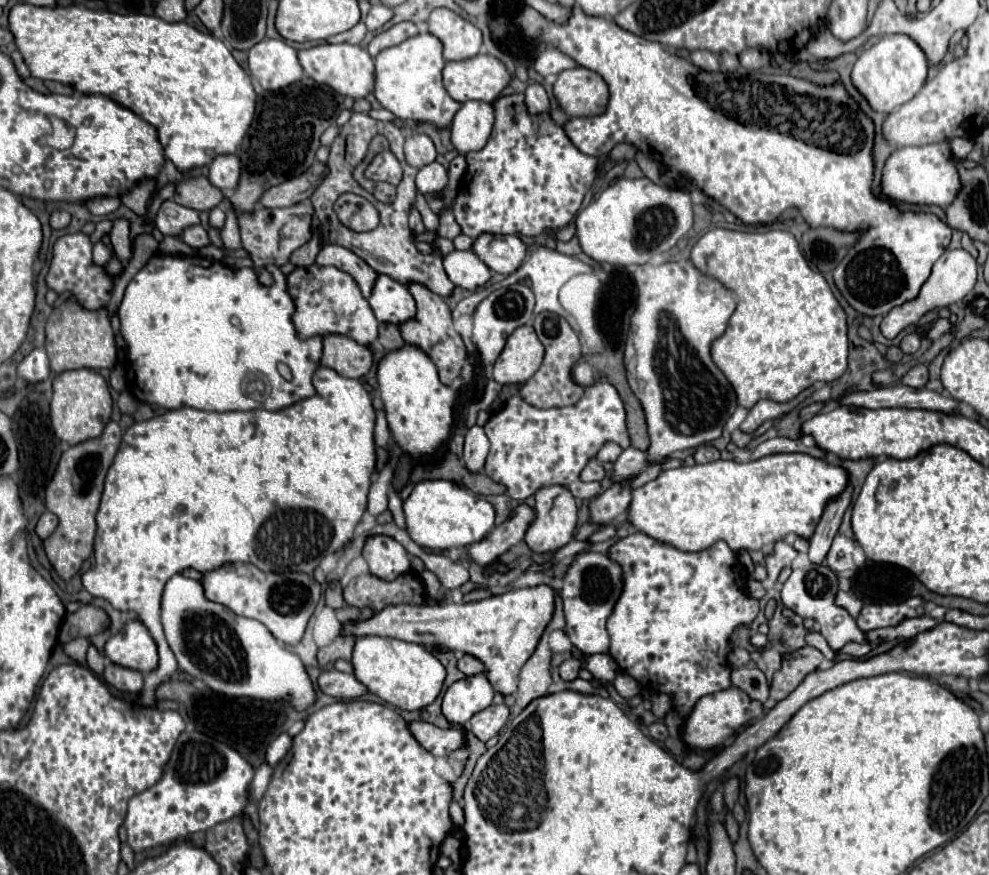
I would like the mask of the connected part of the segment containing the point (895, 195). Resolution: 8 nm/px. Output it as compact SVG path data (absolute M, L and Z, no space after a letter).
M947 143L899 147L885 161L881 175L881 195L895 203L947 207L955 199L959 189L961 183L957 175L957 159Z

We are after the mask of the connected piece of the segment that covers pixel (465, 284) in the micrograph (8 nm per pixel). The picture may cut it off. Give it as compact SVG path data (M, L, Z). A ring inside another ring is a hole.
M453 251L443 259L443 265L453 285L469 291L483 287L491 277L489 267L473 251Z

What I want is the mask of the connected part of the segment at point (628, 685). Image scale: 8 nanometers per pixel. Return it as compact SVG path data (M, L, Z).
M619 673L617 679L613 681L613 685L615 685L617 693L623 699L631 699L631 697L635 697L639 693L639 683L631 675L627 675L627 673Z

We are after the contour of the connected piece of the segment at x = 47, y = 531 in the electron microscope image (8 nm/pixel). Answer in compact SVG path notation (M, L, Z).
M45 511L35 525L35 533L39 535L39 539L47 539L55 531L55 527L57 527L57 517L53 513Z

